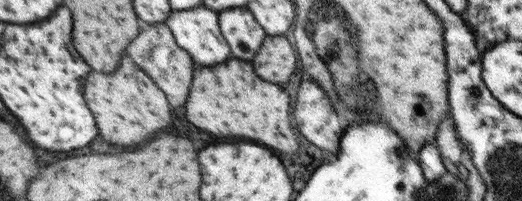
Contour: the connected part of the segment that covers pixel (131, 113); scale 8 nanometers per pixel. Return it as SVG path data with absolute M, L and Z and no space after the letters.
M128 57L120 61L120 73L90 73L86 97L92 105L94 119L96 113L100 115L98 137L102 133L106 141L112 141L116 145L140 143L170 123L168 101L164 99L164 93Z

